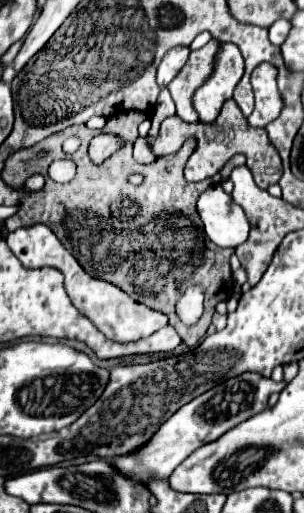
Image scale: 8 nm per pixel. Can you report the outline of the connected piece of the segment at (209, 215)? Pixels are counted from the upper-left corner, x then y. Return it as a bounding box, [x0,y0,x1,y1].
[198,184,251,248]

